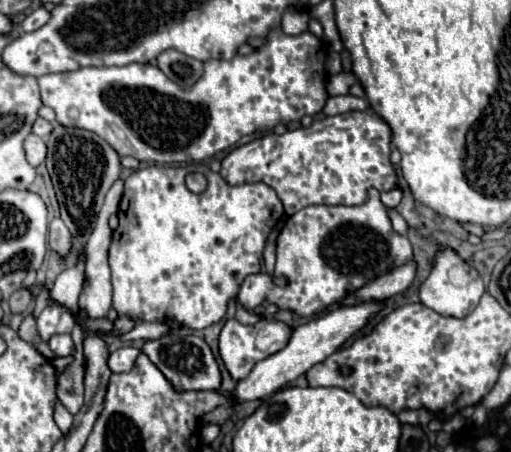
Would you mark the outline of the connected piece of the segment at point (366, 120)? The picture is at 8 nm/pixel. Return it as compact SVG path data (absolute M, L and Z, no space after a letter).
M372 110L344 112L312 122L310 128L288 130L278 136L264 134L240 148L234 148L222 160L222 176L228 184L264 182L276 190L286 214L296 214L310 204L346 204L362 202L368 188L390 190L398 182L390 164L390 126Z

